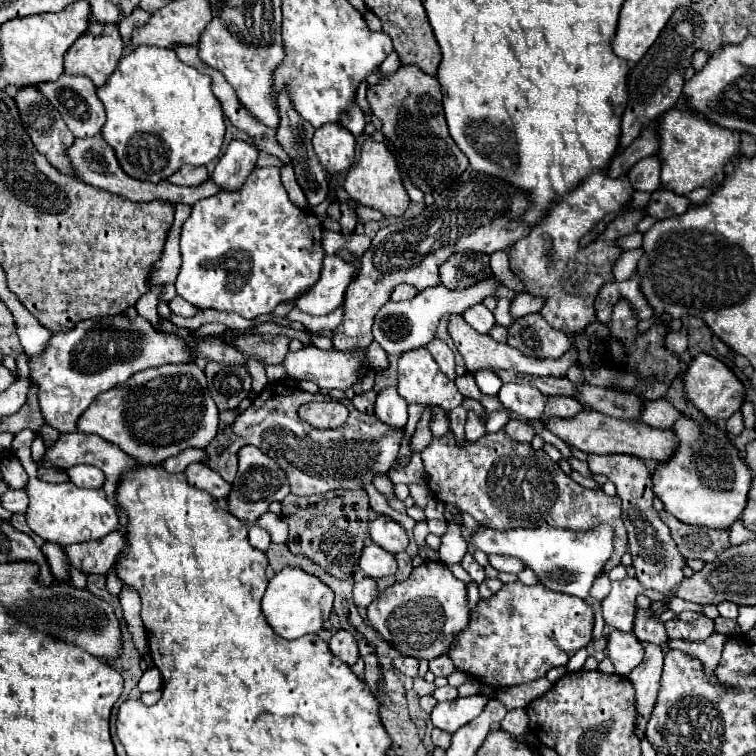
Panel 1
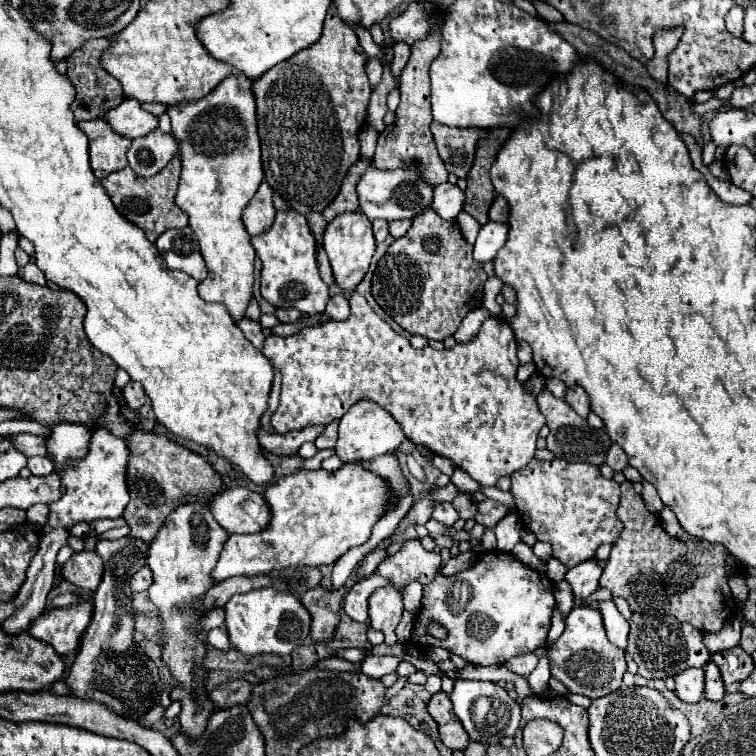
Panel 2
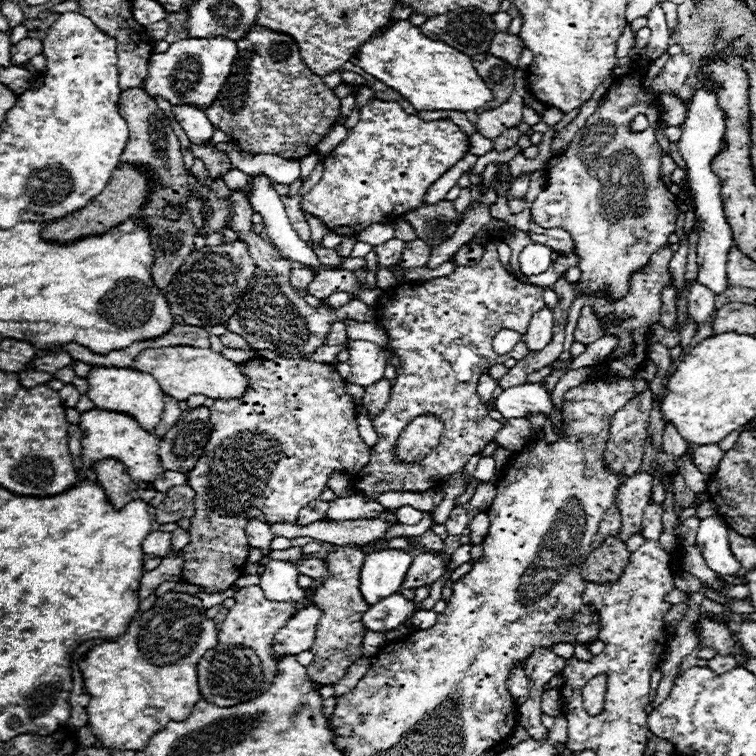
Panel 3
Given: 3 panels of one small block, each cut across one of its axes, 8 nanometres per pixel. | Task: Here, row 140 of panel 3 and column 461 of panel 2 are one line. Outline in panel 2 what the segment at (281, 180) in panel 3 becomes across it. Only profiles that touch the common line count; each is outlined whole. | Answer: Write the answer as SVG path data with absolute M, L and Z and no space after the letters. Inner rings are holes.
M460 212L458 218L456 218L456 222L458 222L458 228L460 228L464 240L466 240L468 244L474 244L476 236L478 236L478 232L480 232L480 224L478 224L470 214L466 214L466 212Z

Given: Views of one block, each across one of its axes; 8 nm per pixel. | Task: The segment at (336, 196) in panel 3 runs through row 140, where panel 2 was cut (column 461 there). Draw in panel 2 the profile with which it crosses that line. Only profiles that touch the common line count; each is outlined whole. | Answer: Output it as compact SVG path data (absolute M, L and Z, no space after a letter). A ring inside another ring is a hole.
M356 290L350 292L348 302L350 316L344 322L328 320L316 326L306 326L288 338L266 338L262 354L282 374L280 406L270 418L270 426L276 434L302 430L310 424L330 424L332 420L340 420L352 404L368 398L376 400L394 416L394 420L398 420L408 440L424 444L434 454L448 456L482 486L494 486L496 480L512 476L534 458L536 438L546 420L536 398L530 396L524 390L524 384L516 380L516 338L504 318L490 316L482 322L480 332L470 342L456 342L454 348L434 350L426 346L416 350L408 338L396 334L376 312L372 312L364 296Z

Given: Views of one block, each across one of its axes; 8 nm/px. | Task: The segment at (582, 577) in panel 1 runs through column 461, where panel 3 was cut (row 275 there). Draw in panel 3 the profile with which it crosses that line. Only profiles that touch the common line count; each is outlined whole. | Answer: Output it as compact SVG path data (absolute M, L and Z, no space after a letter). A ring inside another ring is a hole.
M532 242L520 252L520 270L526 276L540 274L552 264L552 260L554 260L552 248L538 244L538 242Z

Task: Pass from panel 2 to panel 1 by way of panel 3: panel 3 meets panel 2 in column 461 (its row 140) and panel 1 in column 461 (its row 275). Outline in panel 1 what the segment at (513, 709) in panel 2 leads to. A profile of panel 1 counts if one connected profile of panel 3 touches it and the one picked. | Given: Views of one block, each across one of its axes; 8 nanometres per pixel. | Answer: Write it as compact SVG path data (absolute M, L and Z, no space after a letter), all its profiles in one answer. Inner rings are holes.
M468 696L468 698L458 698L458 700L450 700L450 702L440 702L434 706L430 718L432 724L444 732L454 734L458 728L462 728L466 722L470 722L472 718L476 718L484 706L486 706L488 698L486 696Z

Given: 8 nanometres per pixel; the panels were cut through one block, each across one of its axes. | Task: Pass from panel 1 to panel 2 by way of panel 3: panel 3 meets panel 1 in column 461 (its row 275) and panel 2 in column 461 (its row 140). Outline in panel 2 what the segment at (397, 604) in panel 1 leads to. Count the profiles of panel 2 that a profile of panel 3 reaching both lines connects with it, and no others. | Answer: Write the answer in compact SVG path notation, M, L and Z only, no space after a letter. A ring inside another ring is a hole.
M482 552L476 562L454 576L438 574L436 580L424 586L422 608L416 616L410 642L420 650L440 646L464 658L474 666L504 664L510 658L534 652L546 642L554 612L552 582L540 582L542 574L518 562L510 552ZM438 620L448 628L448 638L436 640L426 634L426 624Z

